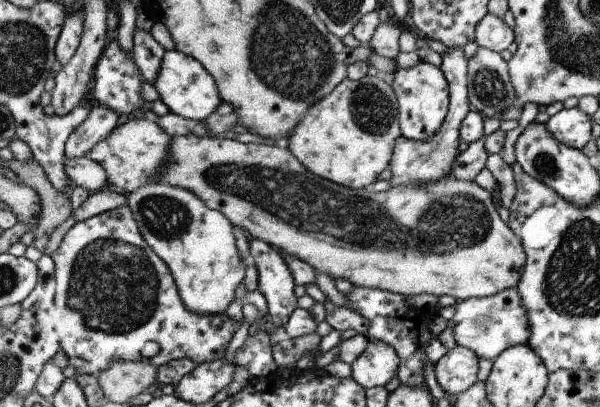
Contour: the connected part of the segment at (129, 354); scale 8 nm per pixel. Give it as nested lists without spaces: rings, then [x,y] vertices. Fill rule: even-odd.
[[[122,205],[114,210],[103,212],[102,214],[93,216],[85,221],[77,222],[64,237],[62,244],[58,247],[56,252],[53,252],[52,257],[56,265],[56,278],[57,278],[57,291],[55,294],[55,327],[60,338],[60,348],[66,354],[69,364],[75,370],[76,375],[94,375],[100,376],[107,371],[116,361],[142,361],[155,364],[157,367],[168,364],[173,360],[192,359],[197,363],[207,363],[212,361],[219,361],[224,359],[224,354],[228,350],[228,344],[232,342],[234,334],[242,328],[243,321],[232,320],[228,318],[226,313],[217,315],[202,314],[190,310],[185,302],[182,300],[181,291],[178,288],[177,281],[174,278],[173,271],[170,267],[160,258],[160,255],[146,242],[145,235],[141,233],[141,227],[138,226],[137,218],[134,216],[133,210],[130,206]],[[146,342],[156,342],[159,345],[157,355],[146,358],[142,354]]]

